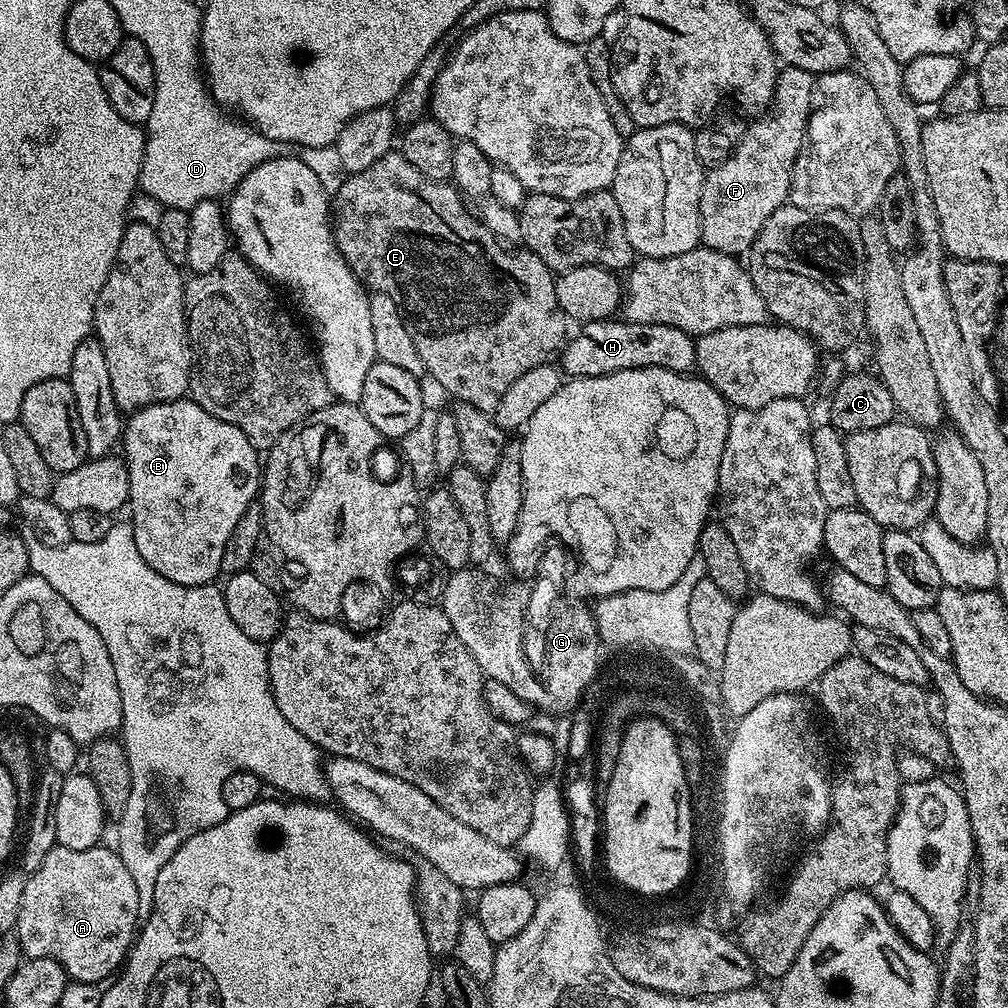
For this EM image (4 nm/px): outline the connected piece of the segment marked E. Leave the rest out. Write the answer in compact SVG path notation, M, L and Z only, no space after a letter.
M389 154L366 170L351 173L347 179L348 181L337 190L336 196L334 192L334 235L336 243L340 246L340 252L344 255L344 261L348 263L350 270L360 279L365 289L390 294L390 298L394 298L394 302L400 307L404 319L408 322L410 334L418 346L418 354L422 354L425 373L429 377L432 375L450 395L457 396L458 401L473 404L487 414L495 413L502 394L506 394L506 390L510 390L510 386L514 386L514 382L518 382L518 378L522 378L526 370L545 363L549 359L548 355L556 347L559 349L565 339L566 317L564 311L560 309L558 284L552 269L545 266L542 258L538 258L534 252L519 250L520 252L508 253L504 249L507 247L497 240L483 219L475 215L472 217L464 209L465 197L455 183L435 180L422 174L414 166L410 166L410 162L403 154Z

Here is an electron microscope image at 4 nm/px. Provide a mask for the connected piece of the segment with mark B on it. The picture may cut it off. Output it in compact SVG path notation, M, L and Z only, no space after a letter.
M181 398L179 400L167 400L162 404L148 404L145 408L131 413L127 417L122 428L122 455L128 461L128 473L130 474L130 494L128 499L131 507L136 507L136 512L140 515L140 524L136 528L136 545L142 554L142 558L162 578L170 578L170 582L178 582L182 586L198 586L199 584L213 583L216 575L224 568L224 552L228 549L230 538L238 526L238 522L243 516L249 515L252 499L257 499L262 488L262 456L261 453L250 442L248 435L238 426L230 422L222 422L222 418L214 418L202 406L198 406L191 398Z

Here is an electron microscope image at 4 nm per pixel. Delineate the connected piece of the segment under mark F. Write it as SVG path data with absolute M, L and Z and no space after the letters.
M785 67L777 75L776 92L766 114L753 119L756 121L743 129L736 149L705 175L700 186L700 239L703 247L729 254L744 254L751 248L766 218L788 200L792 165L805 147L808 113L813 107L813 73Z

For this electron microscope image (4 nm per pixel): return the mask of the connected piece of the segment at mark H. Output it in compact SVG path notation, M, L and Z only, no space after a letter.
M623 318L589 320L585 336L576 336L567 341L564 352L563 371L569 377L605 376L618 370L631 368L670 368L684 372L696 363L696 346L693 337L674 326L661 324L634 324Z

